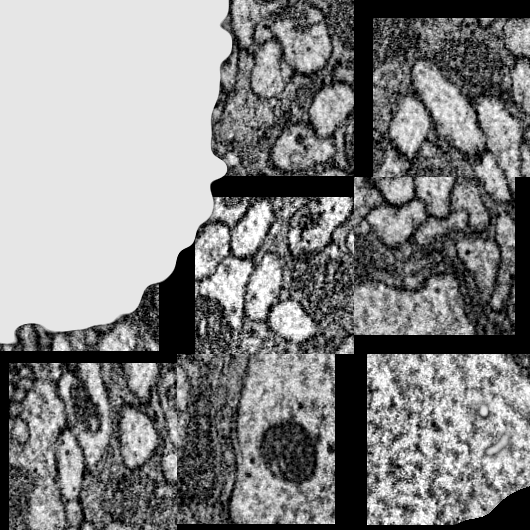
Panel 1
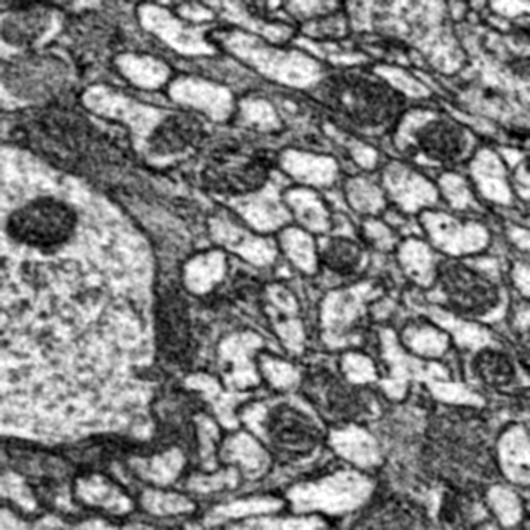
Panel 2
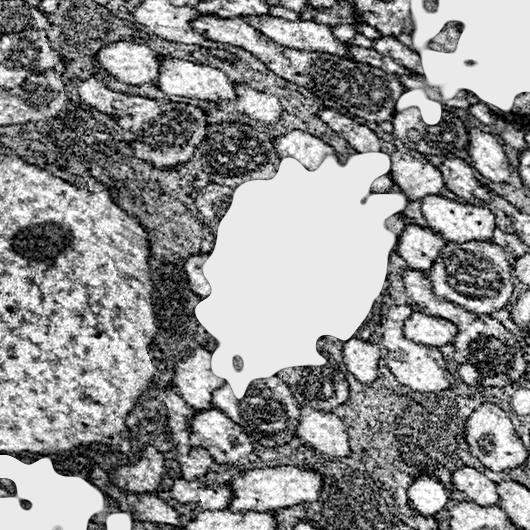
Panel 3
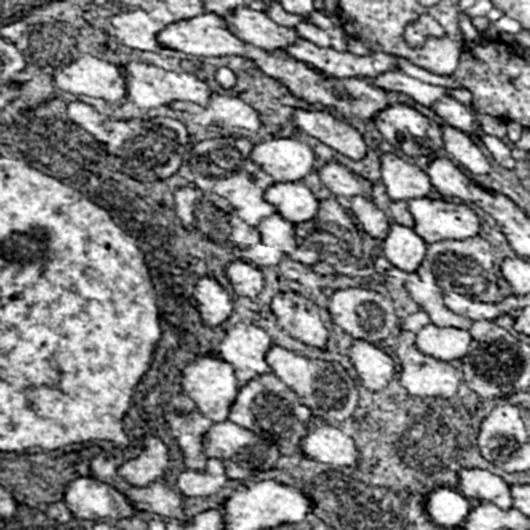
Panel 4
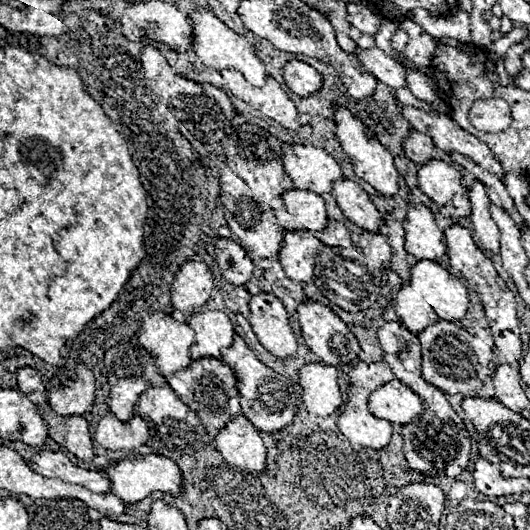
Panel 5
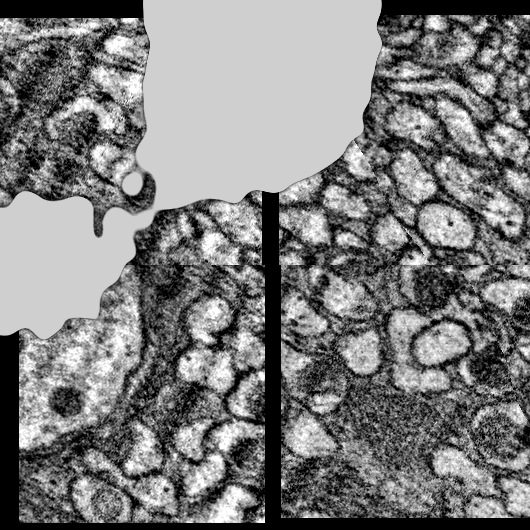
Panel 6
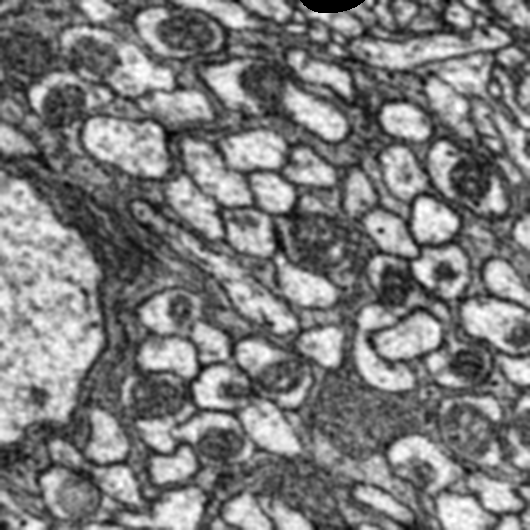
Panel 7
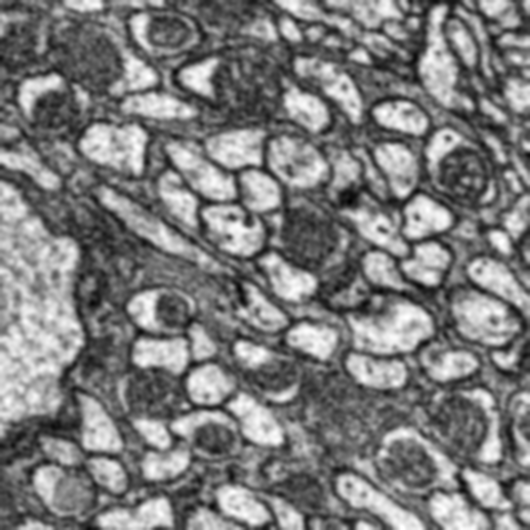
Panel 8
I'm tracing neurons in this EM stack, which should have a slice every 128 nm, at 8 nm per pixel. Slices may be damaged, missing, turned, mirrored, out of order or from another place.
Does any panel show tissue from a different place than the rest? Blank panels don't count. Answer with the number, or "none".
none

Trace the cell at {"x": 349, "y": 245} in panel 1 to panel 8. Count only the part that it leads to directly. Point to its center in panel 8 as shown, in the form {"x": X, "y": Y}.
{"x": 203, "y": 349}

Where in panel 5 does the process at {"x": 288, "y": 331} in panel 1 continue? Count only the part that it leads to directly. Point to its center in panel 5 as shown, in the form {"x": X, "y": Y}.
{"x": 192, "y": 283}

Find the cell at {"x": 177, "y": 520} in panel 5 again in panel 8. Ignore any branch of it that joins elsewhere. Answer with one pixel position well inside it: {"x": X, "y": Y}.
{"x": 237, "y": 502}

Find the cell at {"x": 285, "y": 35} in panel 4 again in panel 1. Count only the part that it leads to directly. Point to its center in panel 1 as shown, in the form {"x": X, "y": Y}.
{"x": 71, "y": 457}

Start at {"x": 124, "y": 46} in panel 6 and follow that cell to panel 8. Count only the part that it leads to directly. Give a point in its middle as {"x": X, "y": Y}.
{"x": 82, "y": 1}

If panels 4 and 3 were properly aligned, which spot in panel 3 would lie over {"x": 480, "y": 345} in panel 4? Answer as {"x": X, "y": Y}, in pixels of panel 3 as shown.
{"x": 462, "y": 336}

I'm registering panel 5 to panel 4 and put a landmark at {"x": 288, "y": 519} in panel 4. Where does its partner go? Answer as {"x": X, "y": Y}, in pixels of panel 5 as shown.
{"x": 189, "y": 508}

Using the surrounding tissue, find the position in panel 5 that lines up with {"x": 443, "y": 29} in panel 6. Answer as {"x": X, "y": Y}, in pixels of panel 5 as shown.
{"x": 503, "y": 101}

